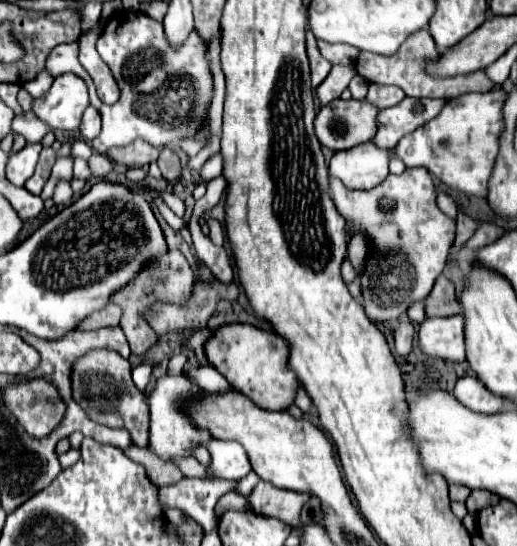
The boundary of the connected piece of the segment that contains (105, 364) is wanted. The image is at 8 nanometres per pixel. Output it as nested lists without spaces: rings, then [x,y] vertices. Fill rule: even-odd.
[[[107,349],[91,351],[75,363],[73,375],[71,375],[71,387],[73,387],[75,401],[79,401],[79,405],[85,409],[89,419],[107,427],[125,427],[131,433],[131,439],[135,441],[137,447],[147,447],[149,443],[147,441],[147,429],[149,429],[147,397],[133,385],[131,365],[127,359]],[[93,367],[99,367],[99,369],[93,373]],[[107,405],[113,405],[113,407],[103,411],[103,407]]]

